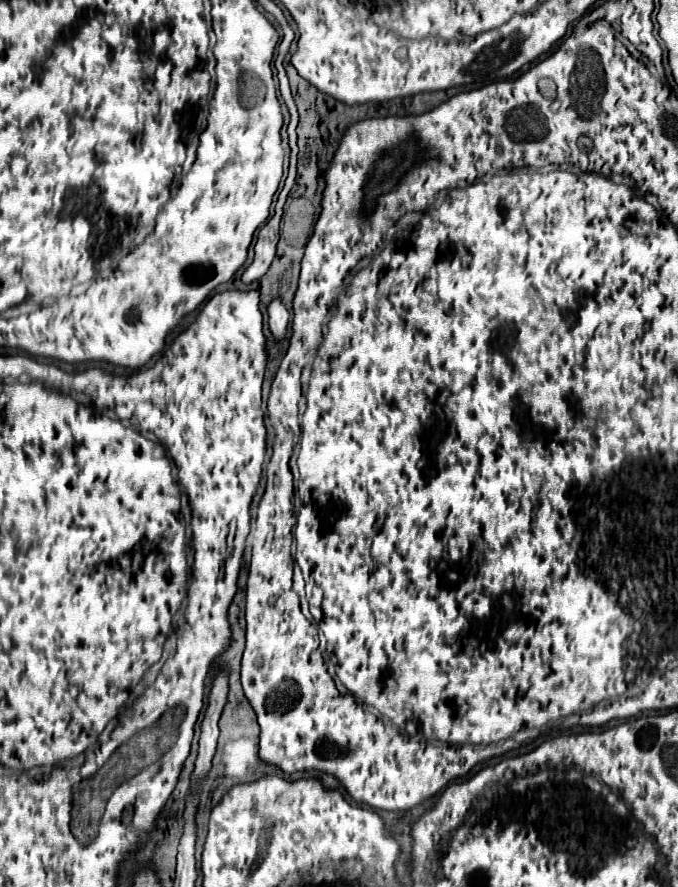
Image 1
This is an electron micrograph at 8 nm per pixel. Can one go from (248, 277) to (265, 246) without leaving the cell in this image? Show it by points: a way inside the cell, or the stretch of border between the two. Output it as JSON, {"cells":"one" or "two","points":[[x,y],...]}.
{"cells":"one","points":[[258,261]]}

